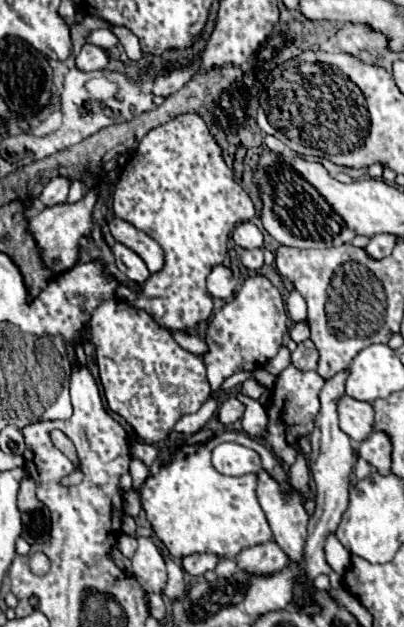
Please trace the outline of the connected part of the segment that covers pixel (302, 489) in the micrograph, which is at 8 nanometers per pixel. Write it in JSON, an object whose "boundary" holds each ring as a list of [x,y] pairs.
{"boundary":[[[300,443],[300,453],[296,457],[296,463],[290,467],[290,485],[300,493],[306,513],[314,515],[314,495],[310,489],[310,473],[308,473],[308,465],[304,457],[304,453],[308,451],[306,447],[308,447],[306,443]]]}

